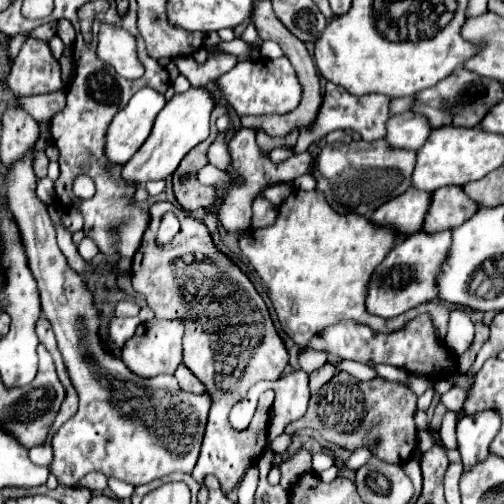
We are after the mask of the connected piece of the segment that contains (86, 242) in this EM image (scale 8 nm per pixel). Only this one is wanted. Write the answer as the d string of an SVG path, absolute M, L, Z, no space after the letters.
M84 238L84 240L80 242L78 250L80 250L80 256L82 256L84 260L92 260L92 258L98 254L98 248L96 248L96 244L94 244L90 238Z

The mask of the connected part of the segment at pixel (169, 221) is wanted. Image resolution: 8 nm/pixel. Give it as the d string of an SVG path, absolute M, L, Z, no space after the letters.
M168 214L168 216L162 220L162 226L160 226L160 230L158 230L158 244L170 242L170 240L176 236L178 228L180 228L180 224L178 224L176 216L174 216L174 214Z

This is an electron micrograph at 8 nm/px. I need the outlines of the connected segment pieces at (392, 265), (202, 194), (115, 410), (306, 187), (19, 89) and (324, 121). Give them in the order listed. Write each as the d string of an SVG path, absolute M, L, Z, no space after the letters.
M414 232L402 242L398 242L380 268L372 274L372 280L368 282L368 296L366 296L366 308L368 314L380 316L380 318L394 318L422 302L430 302L436 298L436 274L440 264L446 258L446 252L452 242L452 232L436 232L436 234L426 234L426 232Z
M217 105L214 108L210 117L210 135L196 148L192 148L192 152L188 152L188 156L184 158L184 164L180 164L180 168L176 168L176 172L174 172L176 200L182 208L186 208L190 212L206 208L206 206L216 202L214 188L200 184L198 178L196 178L196 172L208 163L207 149L219 132L215 124L216 120L227 113L228 108L225 105Z
M32 152L24 160L16 162L12 166L12 170L8 172L8 206L16 218L18 228L20 228L30 270L38 282L44 316L52 324L64 366L70 374L70 382L80 396L78 412L68 422L64 422L62 428L52 438L54 456L52 456L52 466L48 466L50 474L54 474L56 480L64 486L78 484L78 480L84 478L88 472L102 472L106 476L120 478L134 486L148 484L148 482L164 478L172 472L190 474L192 468L196 466L196 460L200 454L206 418L208 418L208 410L210 410L210 396L208 394L198 396L198 394L184 392L182 388L178 388L174 376L156 376L156 378L136 376L134 372L130 372L130 368L118 356L112 354L112 350L108 350L102 344L100 318L98 318L100 312L94 306L94 296L88 290L86 282L78 276L78 272L68 268L66 258L56 244L56 230L54 230L54 224L48 214L48 204L44 204L36 196L36 176L32 170Z
M306 173L298 177L294 180L293 184L299 190L304 191L313 191L316 187L316 181L311 173Z
M28 38L18 58L10 62L6 84L14 96L34 96L64 88L58 60L52 56L46 42L34 38Z
M326 82L326 92L324 92L324 98L322 98L322 106L320 106L320 112L316 116L316 120L312 122L312 128L304 128L304 132L300 132L294 148L288 148L288 146L280 146L280 148L274 148L270 152L270 158L274 162L280 162L296 152L304 152L308 150L310 144L314 144L316 140L322 140L328 132L332 130L356 130L360 132L362 140L380 140L386 136L386 120L390 118L390 112L388 112L388 102L390 98L388 96L382 96L382 94L366 94L366 96L352 96L348 94L344 88L332 84L332 82Z

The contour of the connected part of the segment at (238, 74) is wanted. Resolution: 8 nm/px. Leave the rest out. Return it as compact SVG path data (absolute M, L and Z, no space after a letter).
M286 56L276 60L252 60L252 62L238 62L230 72L216 78L216 86L224 94L226 102L238 112L238 116L254 114L286 114L294 110L300 104L302 88L296 76L296 70L292 68L290 60Z

